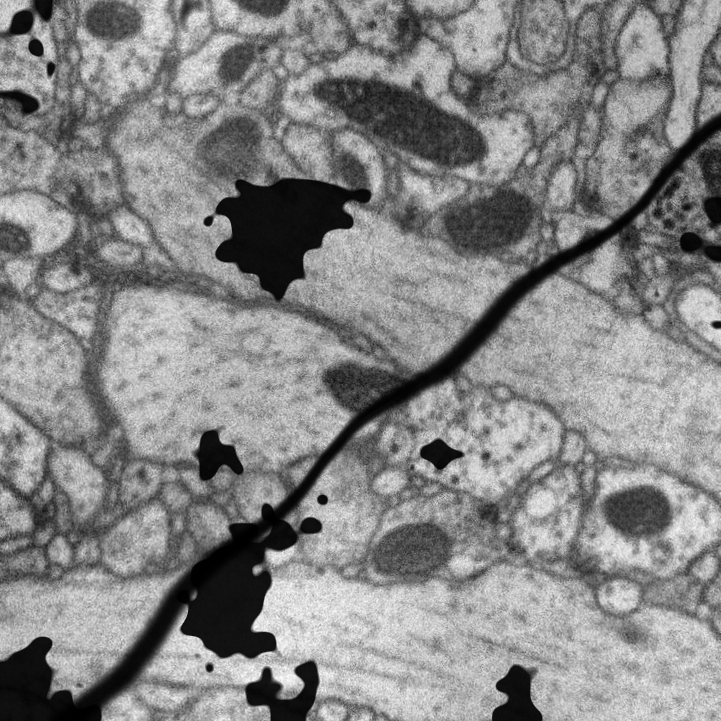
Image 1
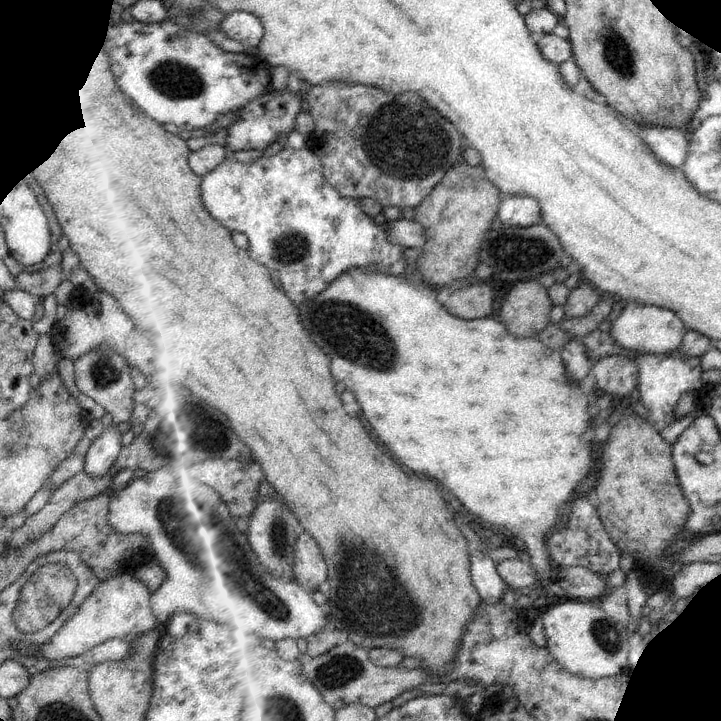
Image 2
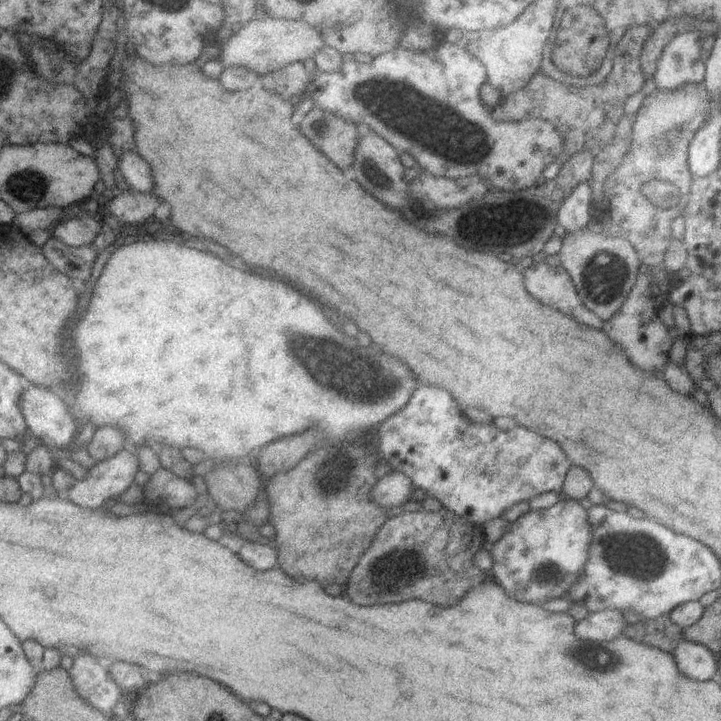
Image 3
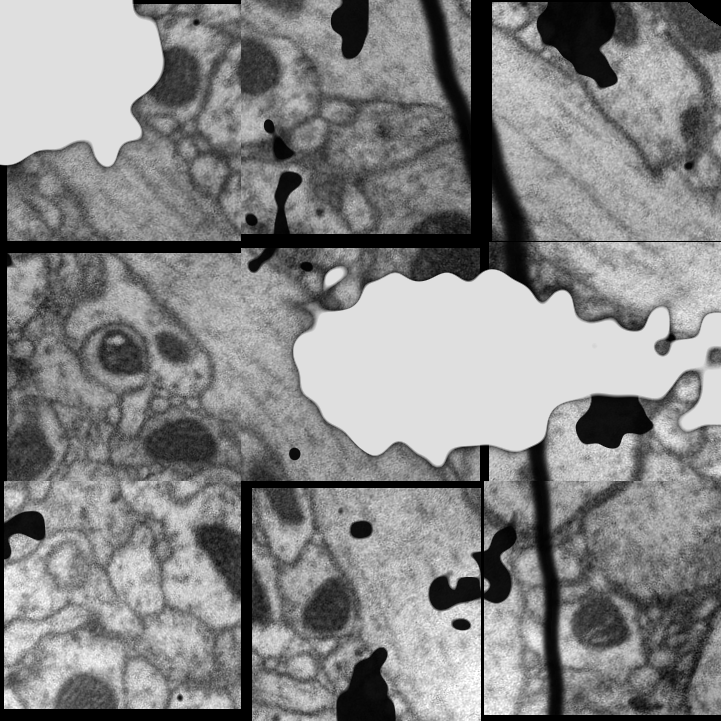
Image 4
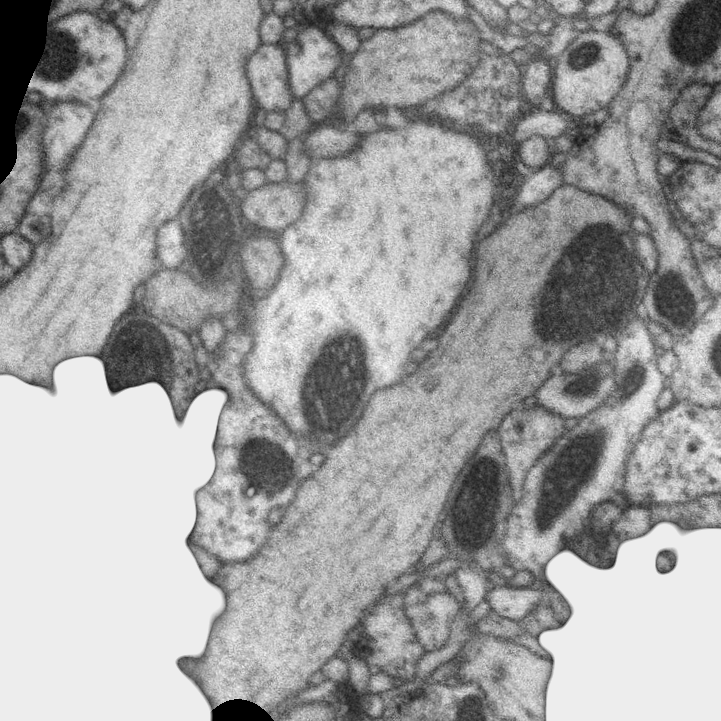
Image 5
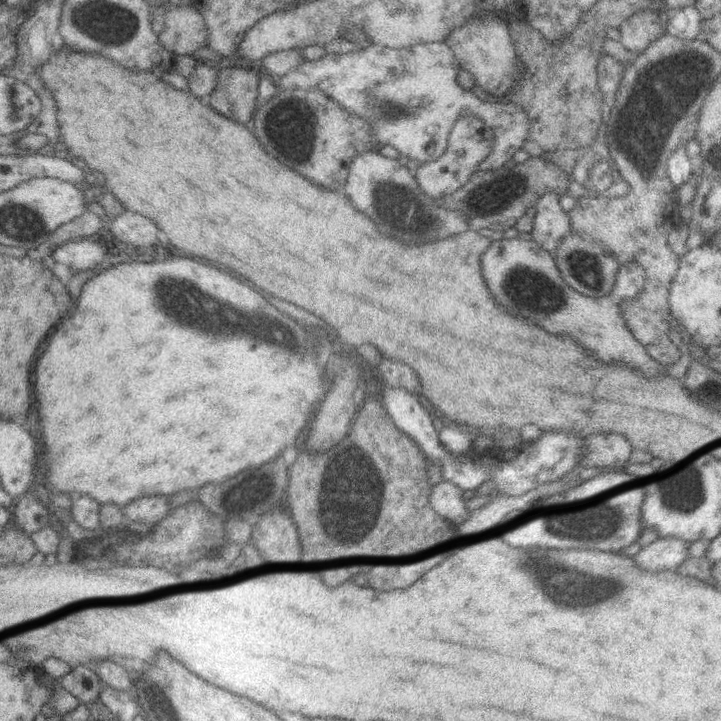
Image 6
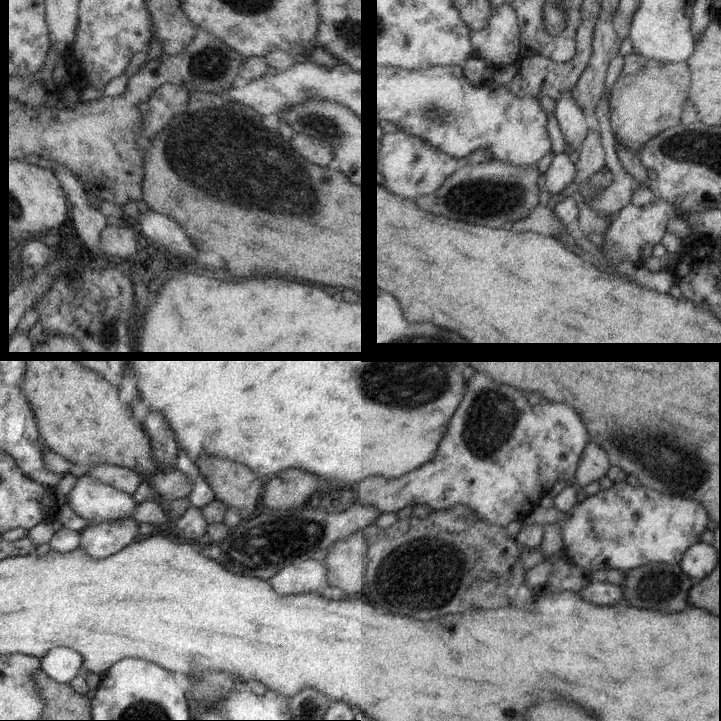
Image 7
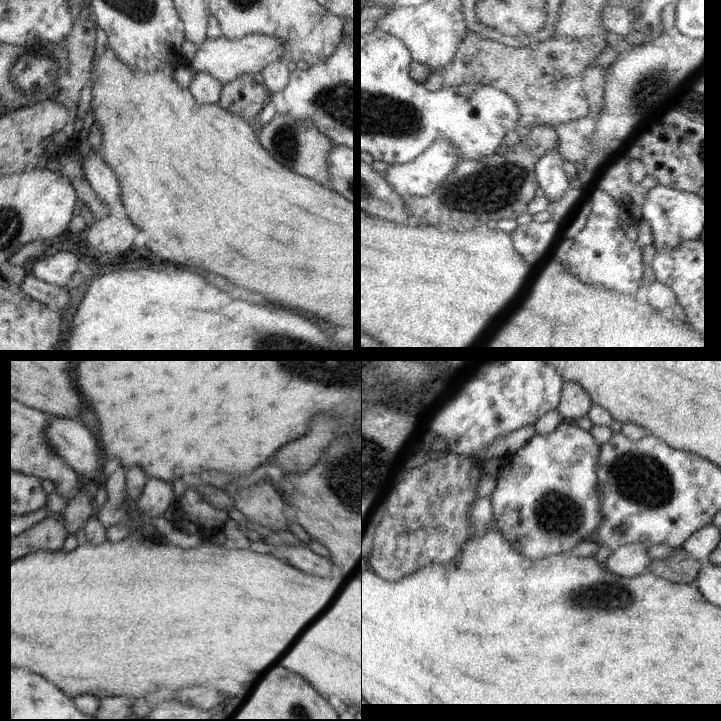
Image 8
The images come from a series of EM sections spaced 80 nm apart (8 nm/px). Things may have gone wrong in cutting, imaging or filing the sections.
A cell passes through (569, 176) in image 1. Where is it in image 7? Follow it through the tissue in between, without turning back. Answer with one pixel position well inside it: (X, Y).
(571, 119)

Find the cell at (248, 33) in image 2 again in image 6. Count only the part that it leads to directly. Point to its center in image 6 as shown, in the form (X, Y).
(663, 554)

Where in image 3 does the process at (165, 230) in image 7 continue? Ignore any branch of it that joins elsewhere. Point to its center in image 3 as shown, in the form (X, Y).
(136, 169)

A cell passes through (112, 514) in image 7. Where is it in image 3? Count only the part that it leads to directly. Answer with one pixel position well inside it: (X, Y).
(49, 419)

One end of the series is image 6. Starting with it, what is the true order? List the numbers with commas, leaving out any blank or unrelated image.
6, 4, 8, 3, 1, 2, 5, 7

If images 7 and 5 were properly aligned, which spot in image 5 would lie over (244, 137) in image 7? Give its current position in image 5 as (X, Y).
(602, 305)

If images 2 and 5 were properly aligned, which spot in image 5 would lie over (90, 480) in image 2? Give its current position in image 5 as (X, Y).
(526, 607)

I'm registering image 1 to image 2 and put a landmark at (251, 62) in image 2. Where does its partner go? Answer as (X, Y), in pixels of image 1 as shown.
(590, 565)

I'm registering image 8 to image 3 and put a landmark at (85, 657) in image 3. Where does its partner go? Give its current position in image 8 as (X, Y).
(160, 692)

